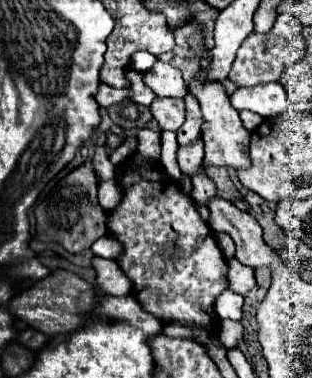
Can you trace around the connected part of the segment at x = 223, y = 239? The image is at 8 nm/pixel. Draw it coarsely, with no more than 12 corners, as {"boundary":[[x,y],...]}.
{"boundary":[[215,232],[215,239],[226,259],[235,255],[235,244],[225,232]]}

